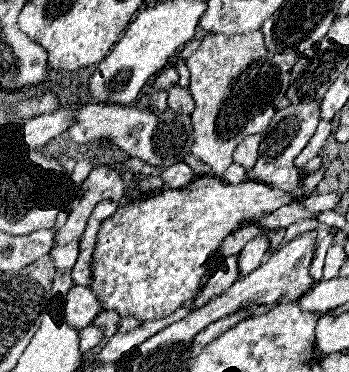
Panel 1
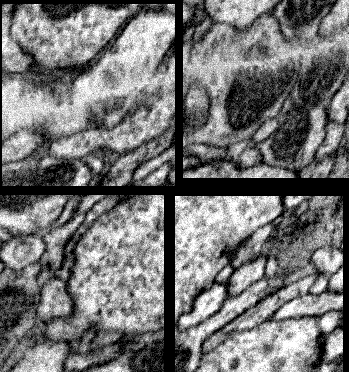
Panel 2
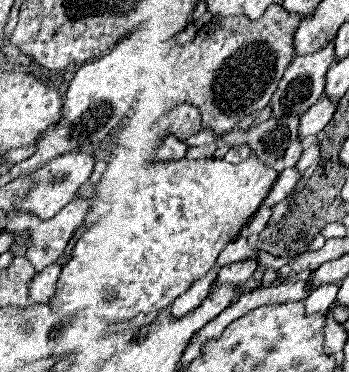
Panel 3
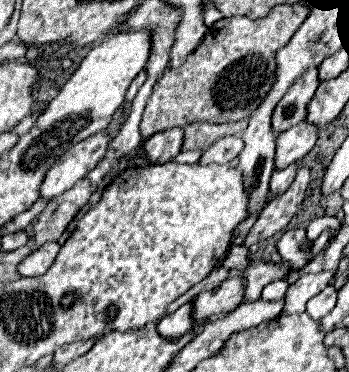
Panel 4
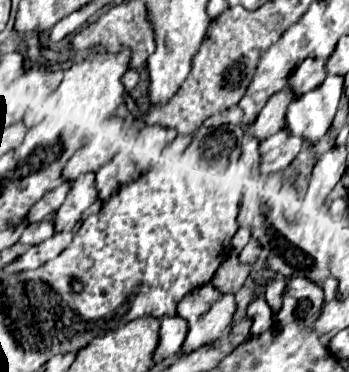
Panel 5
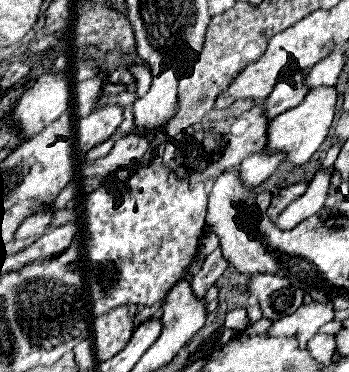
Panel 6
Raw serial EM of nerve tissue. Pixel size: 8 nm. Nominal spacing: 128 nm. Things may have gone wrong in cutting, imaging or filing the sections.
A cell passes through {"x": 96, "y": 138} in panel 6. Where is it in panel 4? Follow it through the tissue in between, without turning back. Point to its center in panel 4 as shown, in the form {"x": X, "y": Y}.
{"x": 61, "y": 178}

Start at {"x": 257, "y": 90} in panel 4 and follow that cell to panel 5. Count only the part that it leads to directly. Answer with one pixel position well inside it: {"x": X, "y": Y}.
{"x": 221, "y": 72}

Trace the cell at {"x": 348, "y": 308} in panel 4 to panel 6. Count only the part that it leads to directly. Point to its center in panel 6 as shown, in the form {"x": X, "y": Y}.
{"x": 308, "y": 319}

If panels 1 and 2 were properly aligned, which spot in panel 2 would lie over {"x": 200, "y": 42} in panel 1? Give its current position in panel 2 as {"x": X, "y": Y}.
{"x": 202, "y": 36}

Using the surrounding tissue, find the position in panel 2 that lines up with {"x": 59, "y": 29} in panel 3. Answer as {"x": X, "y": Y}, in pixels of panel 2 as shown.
{"x": 54, "y": 25}

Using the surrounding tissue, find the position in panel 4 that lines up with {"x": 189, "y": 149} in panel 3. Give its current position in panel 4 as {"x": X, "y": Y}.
{"x": 188, "y": 158}

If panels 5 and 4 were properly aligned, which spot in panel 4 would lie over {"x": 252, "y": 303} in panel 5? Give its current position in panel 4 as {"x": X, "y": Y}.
{"x": 245, "y": 300}

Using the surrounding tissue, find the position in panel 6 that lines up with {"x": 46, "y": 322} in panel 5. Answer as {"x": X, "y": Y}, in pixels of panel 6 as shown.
{"x": 57, "y": 319}

